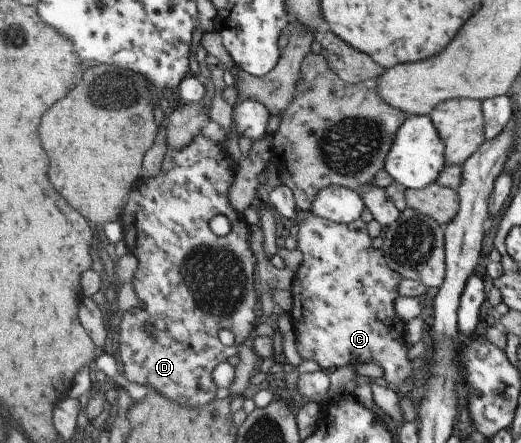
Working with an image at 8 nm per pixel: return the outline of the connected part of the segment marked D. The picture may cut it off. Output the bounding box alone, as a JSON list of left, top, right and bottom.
[113,134,258,406]

